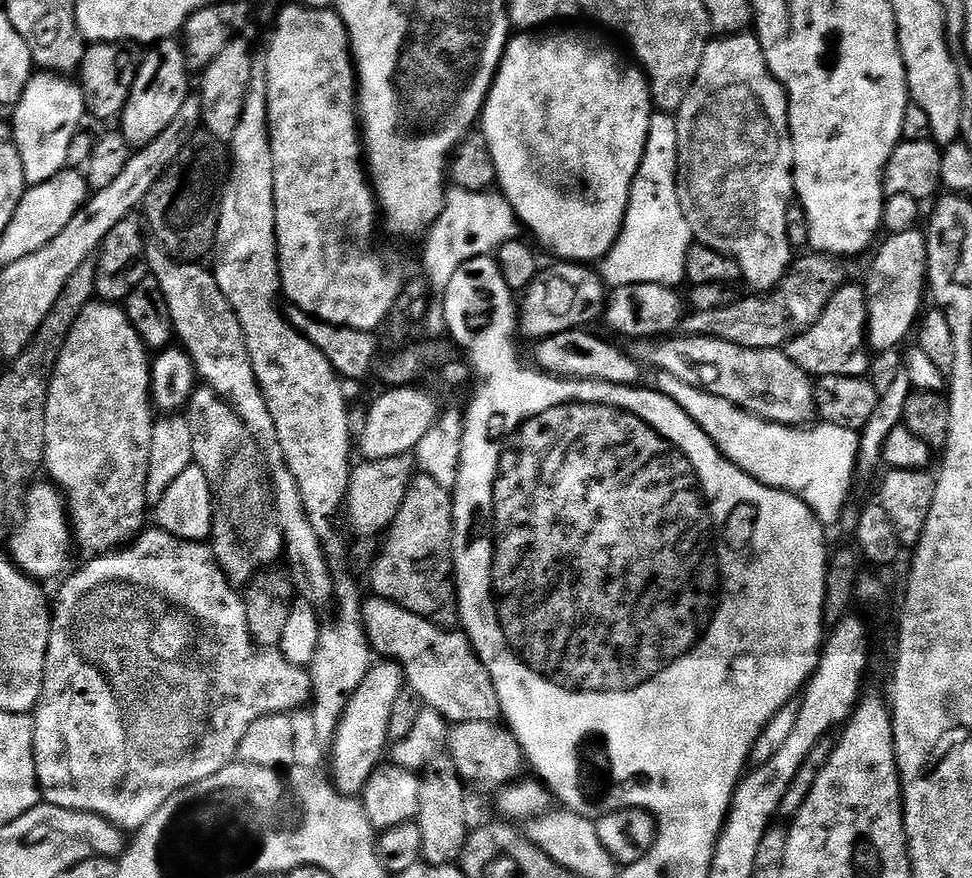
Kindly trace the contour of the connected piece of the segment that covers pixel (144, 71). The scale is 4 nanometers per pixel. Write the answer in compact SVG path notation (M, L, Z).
M179 39L162 40L140 61L140 73L132 87L118 124L133 149L145 148L163 132L169 131L188 100L188 53Z

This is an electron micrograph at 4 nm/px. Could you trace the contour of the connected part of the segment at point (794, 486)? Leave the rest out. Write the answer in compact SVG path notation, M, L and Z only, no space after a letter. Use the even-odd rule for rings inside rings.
M666 370L661 371L654 388L678 406L682 406L688 417L716 443L718 451L734 466L741 468L746 475L754 477L767 488L781 488L783 492L798 497L820 519L821 524L831 526L841 523L844 510L850 504L848 495L852 492L852 479L857 479L858 476L856 460L860 457L860 437L857 433L823 422L815 426L772 424L768 420L752 416L749 412L743 412L738 406L726 402L726 398L718 398L694 386L686 386L686 382L678 382L678 378L674 378L674 374Z

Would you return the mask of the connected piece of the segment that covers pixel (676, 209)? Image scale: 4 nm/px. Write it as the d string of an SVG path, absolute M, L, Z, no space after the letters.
M659 110L653 111L650 122L650 134L646 142L646 150L642 158L642 166L638 166L638 174L632 183L630 202L624 226L616 245L599 261L598 271L601 280L609 289L629 288L635 284L664 284L668 288L676 288L685 283L688 271L686 258L692 248L694 237L690 222L686 222L686 214L682 214L682 202L678 198L678 126L675 115Z

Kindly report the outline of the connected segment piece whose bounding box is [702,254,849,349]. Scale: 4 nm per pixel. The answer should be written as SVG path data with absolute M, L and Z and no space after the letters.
M804 254L795 261L794 267L784 277L779 288L767 294L749 295L749 300L733 299L730 306L718 310L706 310L702 314L706 338L718 338L734 346L747 348L783 349L795 336L810 330L820 321L820 316L828 309L828 303L839 288L849 279L844 269L845 261L835 256Z

